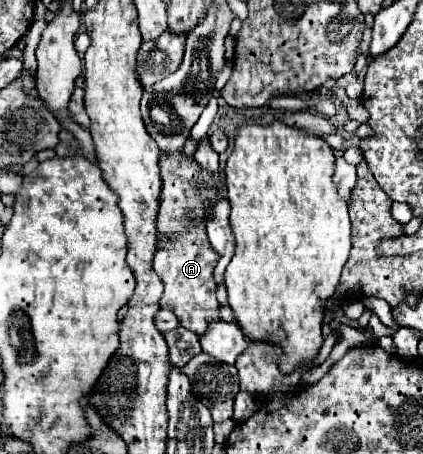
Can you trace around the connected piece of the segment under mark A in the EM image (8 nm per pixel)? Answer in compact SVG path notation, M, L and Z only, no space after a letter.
M181 153L161 155L159 161L163 191L161 205L157 215L157 231L161 249L155 253L153 271L165 285L161 307L169 309L177 315L179 325L203 335L211 321L221 321L219 301L215 297L215 281L213 267L219 255L211 249L207 239L205 217L211 199L217 195L213 177L203 171L193 157L183 157Z

